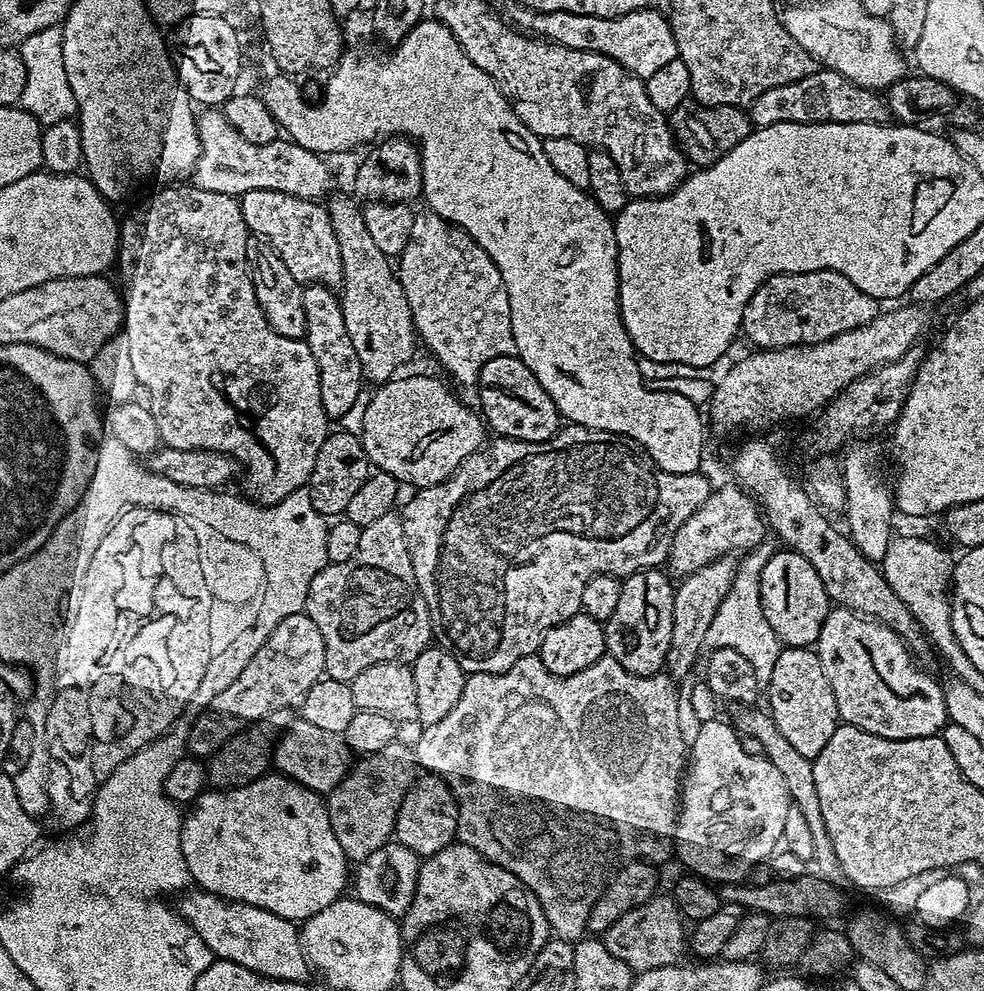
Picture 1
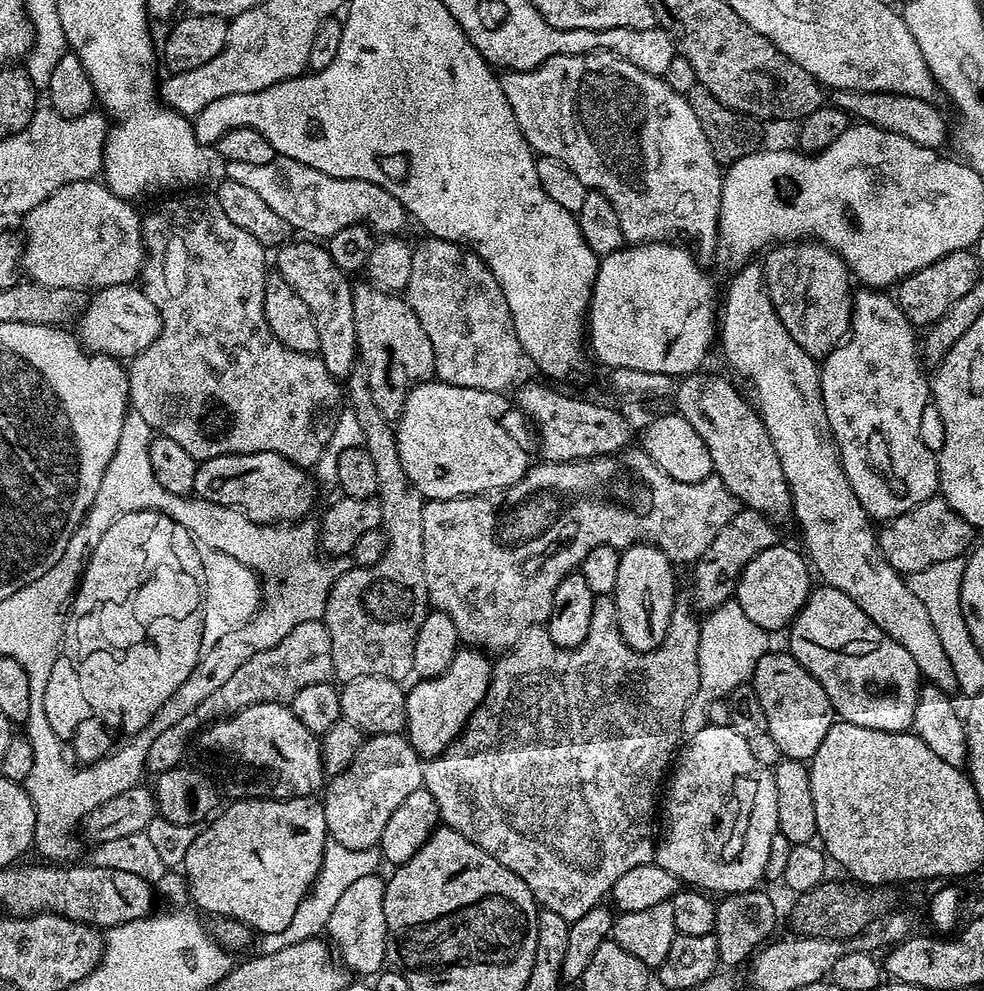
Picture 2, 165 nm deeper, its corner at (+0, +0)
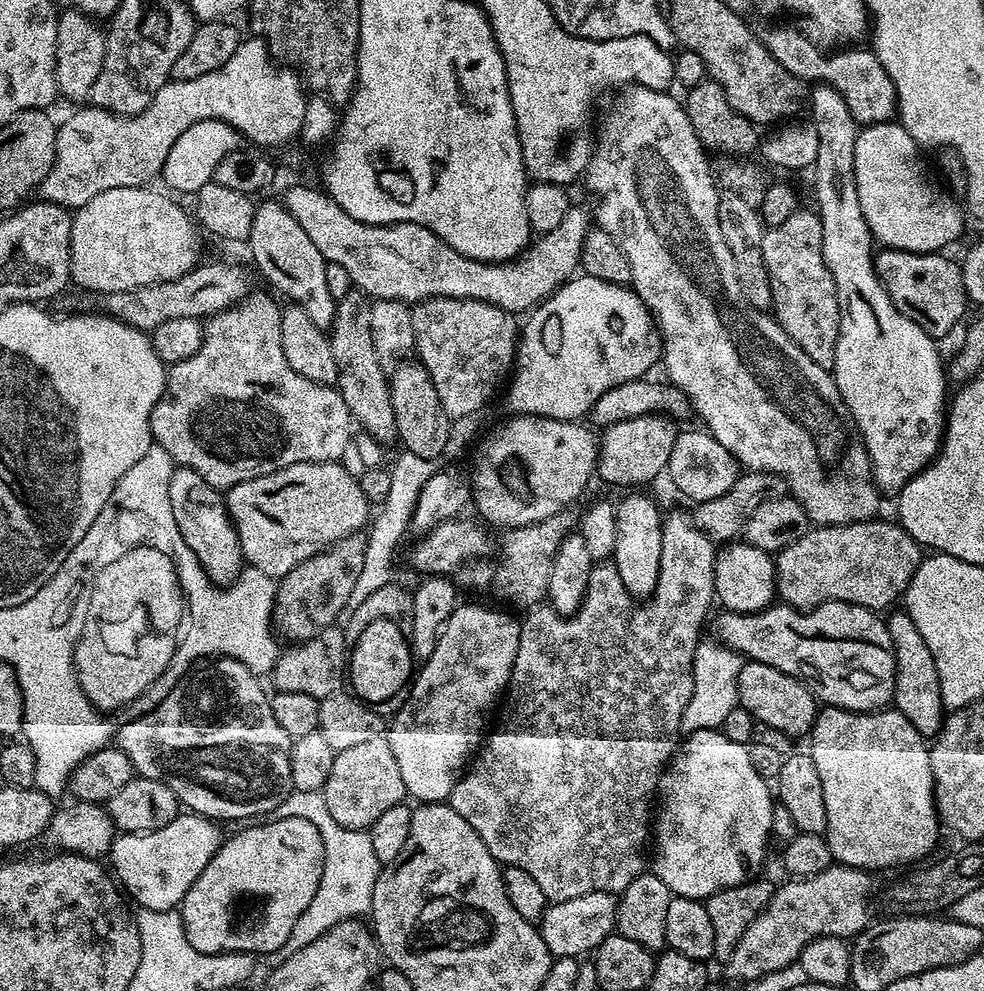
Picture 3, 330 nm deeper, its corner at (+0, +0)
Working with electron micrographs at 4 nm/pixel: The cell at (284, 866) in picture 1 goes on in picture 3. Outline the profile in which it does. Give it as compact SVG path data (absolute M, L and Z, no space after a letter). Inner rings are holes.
M297 816L272 819L249 823L229 840L227 837L214 858L206 862L206 870L202 870L194 886L186 890L178 911L184 919L186 938L194 950L211 956L217 956L220 952L276 952L286 942L286 938L290 938L290 930L294 930L294 922L302 918L302 910L314 902L314 894L318 894L318 882L322 882L324 861L322 834L318 834L318 826Z

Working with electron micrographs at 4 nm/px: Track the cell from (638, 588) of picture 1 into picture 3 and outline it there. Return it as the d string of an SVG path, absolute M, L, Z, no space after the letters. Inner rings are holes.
M632 490L618 500L616 517L618 518L618 539L614 545L611 563L616 565L618 578L630 594L637 598L651 596L658 586L658 574L662 566L662 538L664 537L664 516L660 508L647 496L647 491Z

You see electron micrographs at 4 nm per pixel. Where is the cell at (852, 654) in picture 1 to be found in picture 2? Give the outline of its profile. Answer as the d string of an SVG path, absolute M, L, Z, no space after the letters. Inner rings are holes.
M813 587L786 635L787 651L818 678L822 690L826 690L826 698L830 698L833 713L843 723L887 732L911 729L916 695L922 687L918 666L914 666L914 658L910 658L890 634L874 626L842 590Z

